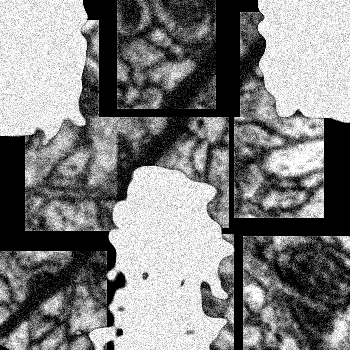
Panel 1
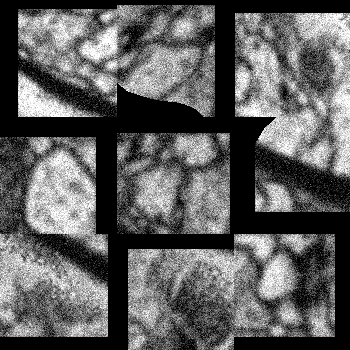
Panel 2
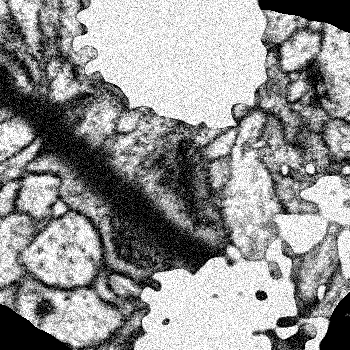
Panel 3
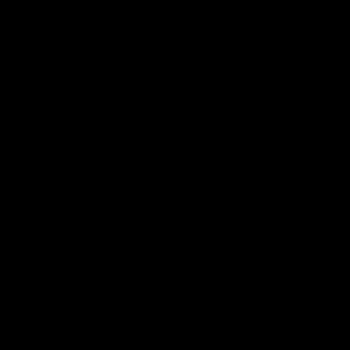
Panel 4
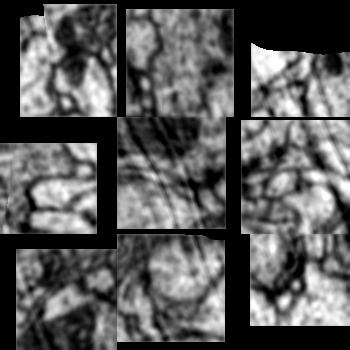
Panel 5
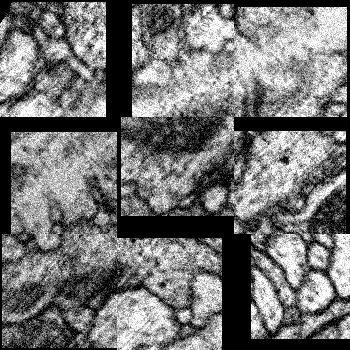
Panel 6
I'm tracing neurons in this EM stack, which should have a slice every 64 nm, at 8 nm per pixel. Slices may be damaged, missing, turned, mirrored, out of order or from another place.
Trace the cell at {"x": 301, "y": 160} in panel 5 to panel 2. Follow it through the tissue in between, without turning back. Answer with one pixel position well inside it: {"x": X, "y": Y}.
{"x": 290, "y": 82}

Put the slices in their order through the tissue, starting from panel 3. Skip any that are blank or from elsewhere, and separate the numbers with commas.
3, 1, 2, 6, 5

